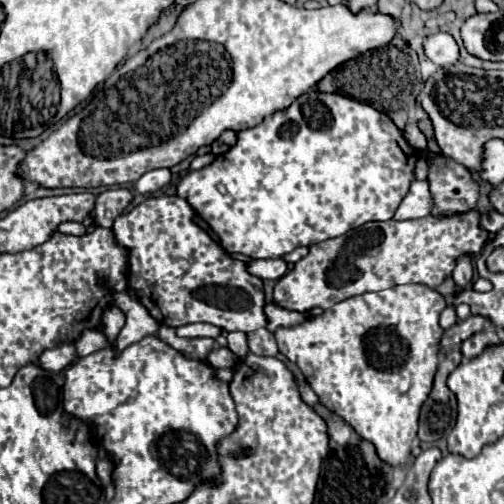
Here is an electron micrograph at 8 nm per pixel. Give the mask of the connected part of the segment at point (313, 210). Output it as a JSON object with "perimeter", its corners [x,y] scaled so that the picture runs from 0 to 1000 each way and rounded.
{"perimeter":[[[617,177],[605,188],[597,188],[593,196],[585,196],[569,216],[546,220],[538,232],[526,232],[522,244],[514,244],[510,252],[474,260],[470,272],[474,272],[474,280],[450,304],[431,308],[419,327],[403,331],[395,339],[375,339],[367,347],[367,355],[355,359],[351,387],[363,391],[379,407],[379,415],[431,462],[438,490],[450,502],[478,502],[478,506],[498,510],[498,514],[550,514],[550,510],[562,510],[565,502],[581,498],[585,490],[597,490],[597,486],[617,490],[617,486],[637,482],[645,474],[673,470],[673,466],[688,462],[692,454],[704,454],[728,438],[772,438],[784,427],[800,391],[808,387],[812,367],[823,359],[823,323],[827,323],[831,308],[804,280],[800,260],[788,256],[784,244],[764,224],[752,224],[736,208],[712,204],[704,196],[665,188],[665,185],[637,185],[629,177]]]}

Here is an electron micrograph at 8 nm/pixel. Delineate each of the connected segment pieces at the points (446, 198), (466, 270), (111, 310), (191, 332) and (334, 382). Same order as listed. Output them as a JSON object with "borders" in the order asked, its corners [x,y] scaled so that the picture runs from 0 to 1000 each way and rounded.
{"borders":[[[[851,315],[851,371],[859,387],[859,427],[919,423],[946,411],[950,363],[899,315]]],[[[927,506],[911,510],[911,522],[899,538],[899,558],[911,573],[931,573],[938,562],[938,530],[935,530],[935,514]]],[[[222,605],[208,613],[200,631],[200,653],[212,665],[216,681],[224,681],[224,673],[232,673],[244,645],[248,645],[248,621],[236,609]]],[[[383,641],[383,645],[363,645],[351,653],[355,669],[431,669],[438,661],[438,653],[427,653],[427,645],[411,645],[411,641]]],[[[784,565],[764,577],[673,597],[629,629],[609,629],[593,645],[550,653],[546,673],[554,696],[593,724],[637,804],[681,827],[720,871],[736,875],[764,919],[812,923],[812,895],[827,867],[831,812],[855,776],[871,720],[867,700],[879,665],[871,625],[883,605],[879,585],[847,565]]]]}

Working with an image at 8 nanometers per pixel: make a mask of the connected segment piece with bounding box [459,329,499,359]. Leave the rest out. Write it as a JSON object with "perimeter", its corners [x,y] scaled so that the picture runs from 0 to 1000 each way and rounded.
{"perimeter":[[[978,653],[970,657],[958,657],[958,661],[942,661],[942,669],[931,669],[927,677],[915,677],[911,688],[915,688],[915,700],[919,708],[927,712],[938,712],[946,708],[966,685],[978,685],[978,681],[990,681],[990,669]]]}

